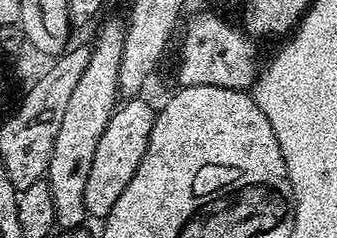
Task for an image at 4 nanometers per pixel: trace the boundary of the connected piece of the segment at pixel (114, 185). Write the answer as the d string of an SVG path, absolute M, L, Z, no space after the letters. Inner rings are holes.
M136 97L120 102L113 117L109 117L109 125L105 125L105 133L101 133L97 153L93 156L93 169L89 169L89 182L85 185L85 209L88 216L106 217L110 213L113 205L117 205L117 197L125 193L125 185L133 181L133 173L137 173L145 157L145 149L149 149L149 137L153 133L157 111L145 100Z

